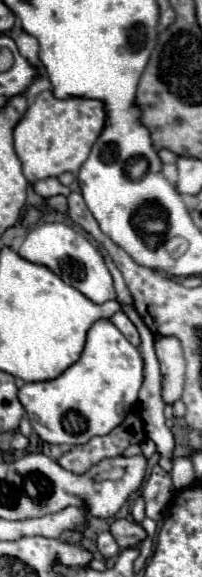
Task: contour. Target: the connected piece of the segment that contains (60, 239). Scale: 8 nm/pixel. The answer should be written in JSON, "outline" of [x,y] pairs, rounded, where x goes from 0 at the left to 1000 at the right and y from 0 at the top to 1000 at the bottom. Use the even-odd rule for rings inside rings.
{"outline":[[[257,385],[257,388],[198,388],[178,395],[158,395],[119,416],[119,423],[99,426],[89,440],[149,454],[178,458],[218,458],[238,461],[267,475],[287,475],[327,492],[366,496],[376,503],[396,503],[436,520],[455,520],[465,527],[515,527],[525,520],[564,520],[564,496],[554,496],[554,478],[515,458],[505,440],[485,437],[485,430],[386,399],[366,399],[337,388],[307,385]]]}

